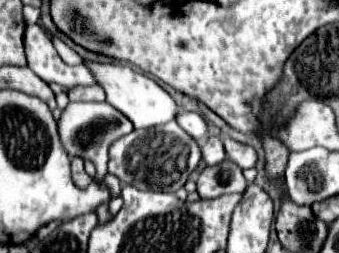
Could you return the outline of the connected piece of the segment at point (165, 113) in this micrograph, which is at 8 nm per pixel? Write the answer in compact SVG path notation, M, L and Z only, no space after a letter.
M85 63L85 65L93 71L97 83L105 89L107 103L113 105L117 111L121 111L133 123L135 129L149 129L149 127L155 127L155 125L165 125L167 121L175 121L175 117L179 115L177 103L151 77L147 77L143 73L137 73L137 71L133 71L131 67L125 67L125 65L111 65L111 63L107 63L107 65Z

